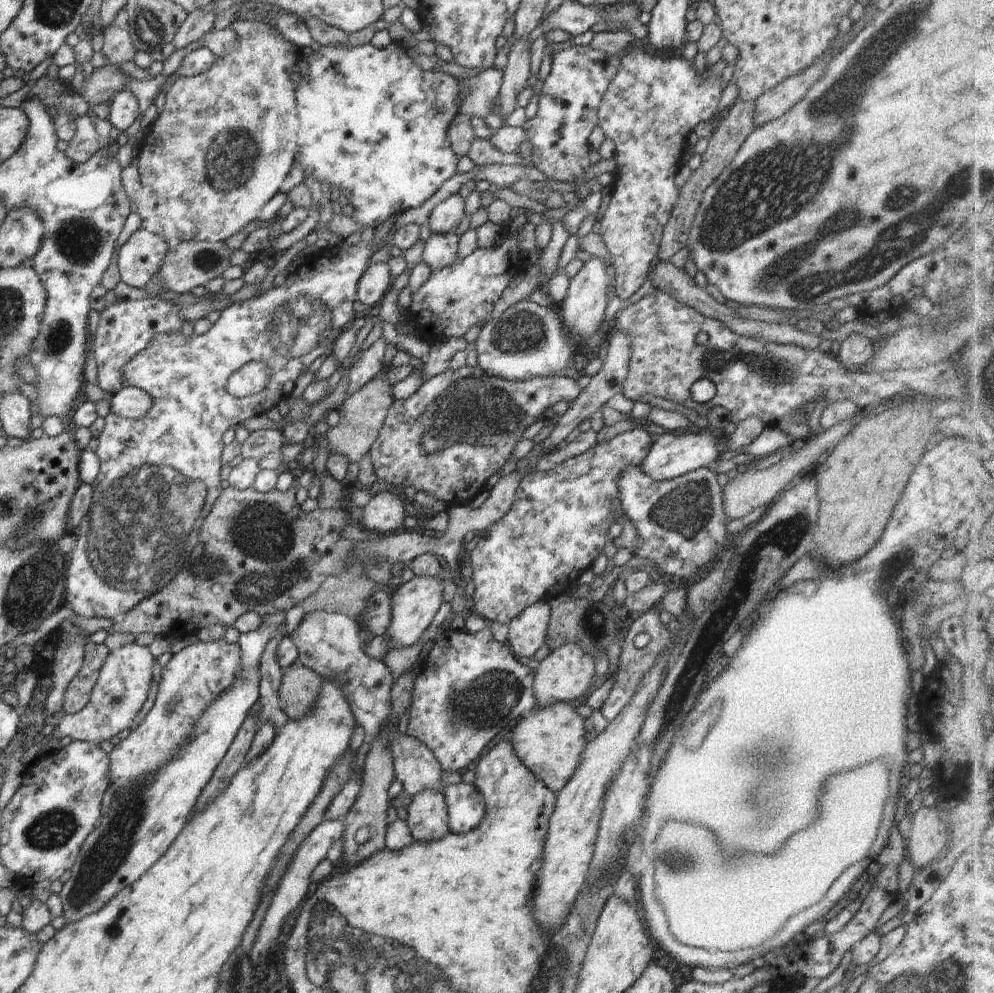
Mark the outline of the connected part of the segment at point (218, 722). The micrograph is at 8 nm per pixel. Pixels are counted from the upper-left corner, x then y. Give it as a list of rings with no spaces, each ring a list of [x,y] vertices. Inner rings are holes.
[[[286,612],[263,618],[262,624],[249,633],[240,633],[238,644],[241,648],[241,663],[243,664],[243,676],[220,695],[195,725],[193,734],[186,745],[179,747],[176,756],[165,765],[146,777],[137,779],[124,791],[114,796],[108,812],[101,816],[94,830],[83,842],[74,866],[70,869],[70,878],[63,883],[59,897],[62,903],[63,914],[68,923],[75,923],[85,916],[99,911],[107,902],[110,902],[123,888],[134,884],[149,868],[152,868],[170,848],[176,837],[182,832],[184,825],[189,820],[189,812],[200,796],[205,784],[208,784],[213,770],[220,764],[226,751],[244,719],[248,716],[248,709],[259,700],[259,684],[261,682],[260,657],[266,648],[266,643],[273,637],[273,632],[280,626],[286,625]]]

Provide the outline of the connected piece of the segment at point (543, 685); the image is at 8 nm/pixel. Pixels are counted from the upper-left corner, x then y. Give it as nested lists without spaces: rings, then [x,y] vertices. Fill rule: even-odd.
[[[574,640],[567,641],[539,662],[538,669],[535,670],[533,680],[534,710],[556,703],[580,703],[585,697],[584,692],[590,689],[590,682],[592,682],[594,674],[594,658],[579,646],[575,646]]]

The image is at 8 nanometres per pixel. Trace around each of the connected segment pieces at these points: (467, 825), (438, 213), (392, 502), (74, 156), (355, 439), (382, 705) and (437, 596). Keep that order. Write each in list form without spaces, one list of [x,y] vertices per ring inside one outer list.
[[[459,783],[443,788],[449,816],[449,830],[466,834],[474,830],[485,815],[485,796],[469,783]]]
[[[458,194],[449,196],[433,208],[427,220],[432,233],[455,234],[465,216],[465,202]]]
[[[389,491],[375,492],[364,507],[364,528],[378,535],[382,535],[382,532],[394,533],[394,530],[404,528],[403,522],[408,512],[407,501],[399,495]]]
[[[90,114],[78,117],[75,122],[75,135],[68,141],[65,154],[75,163],[85,163],[101,149],[101,138],[94,128]]]
[[[379,372],[369,383],[366,383],[349,398],[344,399],[335,423],[325,435],[331,451],[348,456],[350,463],[359,462],[369,452],[372,443],[376,440],[387,415],[388,407],[393,404],[393,400],[391,385],[383,376],[383,372]]]
[[[317,610],[305,614],[301,618],[298,626],[296,626],[296,629],[288,634],[288,637],[294,641],[299,652],[298,662],[306,668],[317,672],[324,680],[329,679],[337,683],[350,705],[350,710],[357,724],[364,728],[365,734],[374,736],[382,727],[391,728],[391,723],[387,716],[391,711],[390,691],[393,676],[391,675],[390,669],[382,660],[368,657],[363,652],[364,643],[360,638],[359,632],[360,628],[357,620],[342,613],[329,613],[325,610]]]
[[[417,577],[403,583],[391,596],[391,621],[384,636],[390,638],[391,648],[409,647],[416,644],[423,632],[432,624],[442,604],[442,580],[432,577]]]

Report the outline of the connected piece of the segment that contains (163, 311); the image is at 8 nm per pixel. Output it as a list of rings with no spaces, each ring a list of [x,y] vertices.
[[[156,297],[136,300],[129,298],[120,299],[113,305],[107,304],[106,309],[100,312],[99,325],[93,345],[96,357],[97,386],[102,388],[106,393],[117,393],[122,388],[121,370],[133,356],[138,355],[141,350],[144,350],[157,334],[181,332],[180,330],[185,319],[181,317],[179,310],[180,306],[176,306],[170,301],[159,300]]]

